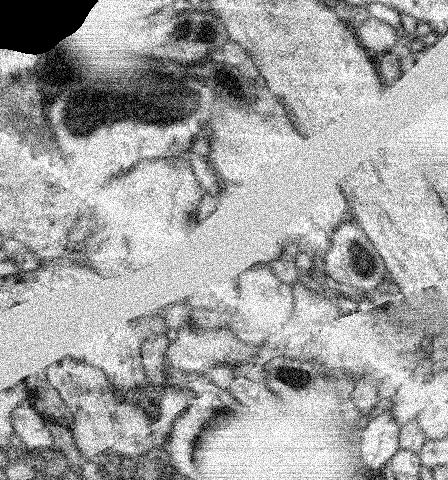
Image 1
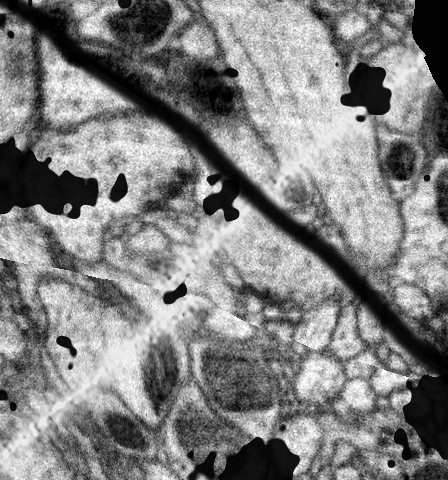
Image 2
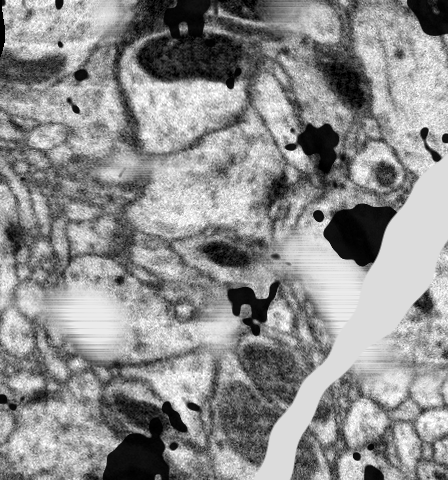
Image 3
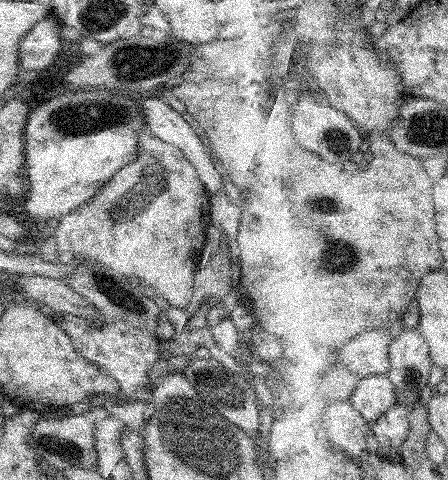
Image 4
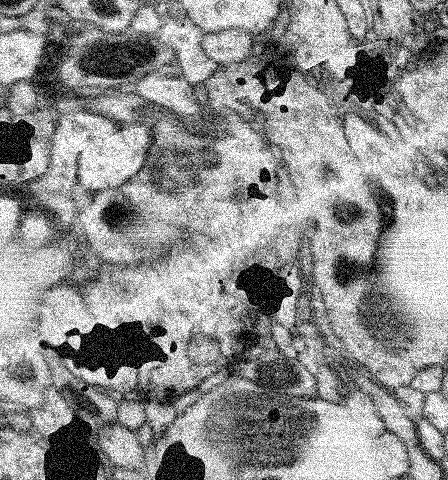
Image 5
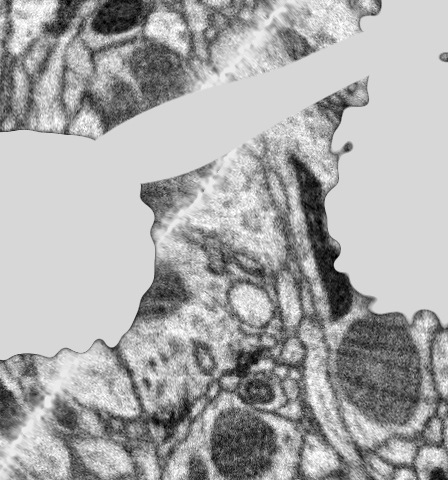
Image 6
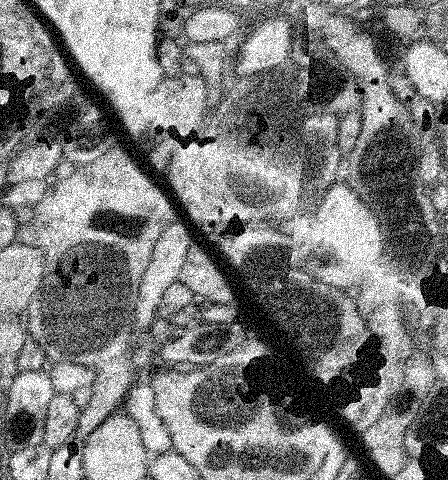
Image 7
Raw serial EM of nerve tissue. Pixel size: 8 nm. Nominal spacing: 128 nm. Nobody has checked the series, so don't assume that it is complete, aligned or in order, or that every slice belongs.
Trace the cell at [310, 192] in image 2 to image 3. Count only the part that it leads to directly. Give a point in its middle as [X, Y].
[376, 168]

